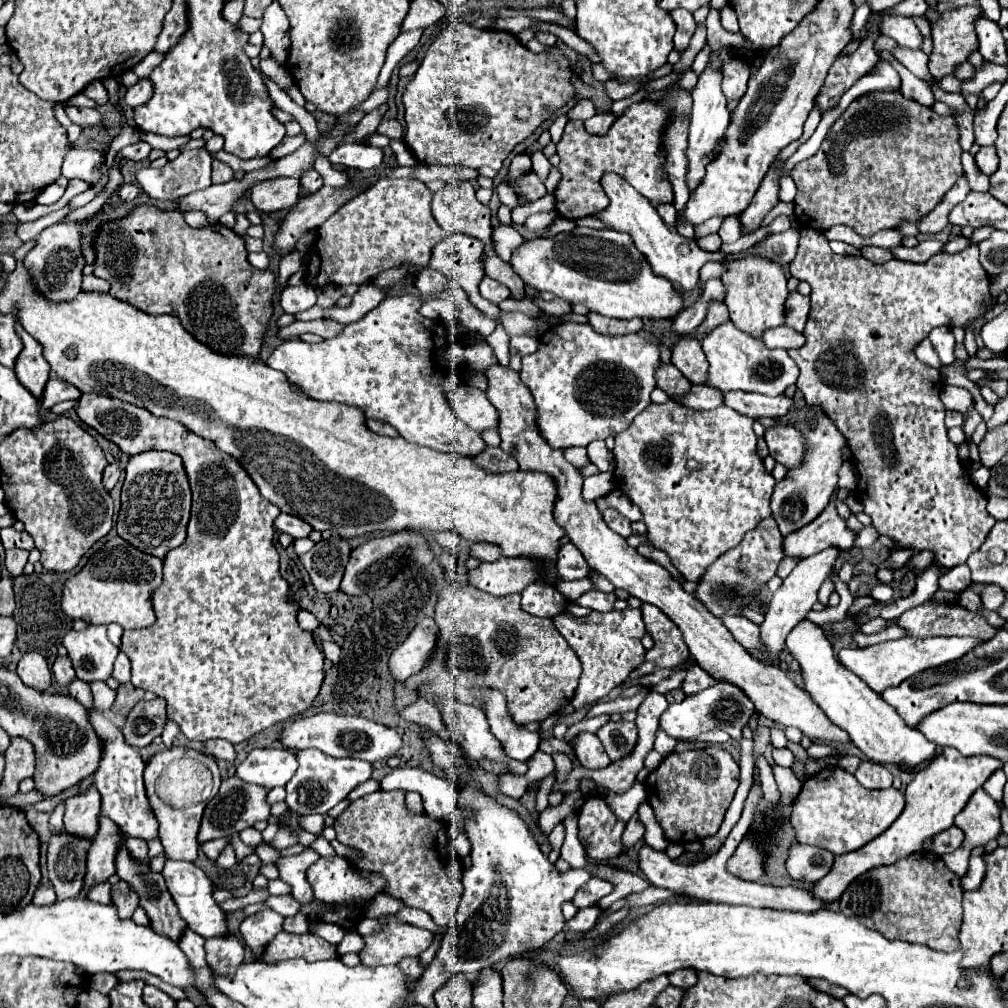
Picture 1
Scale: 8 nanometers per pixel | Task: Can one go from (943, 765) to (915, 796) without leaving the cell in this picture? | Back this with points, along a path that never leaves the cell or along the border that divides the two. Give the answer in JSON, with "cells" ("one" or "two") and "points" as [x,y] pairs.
{"cells":"one","points":[[924,786]]}

